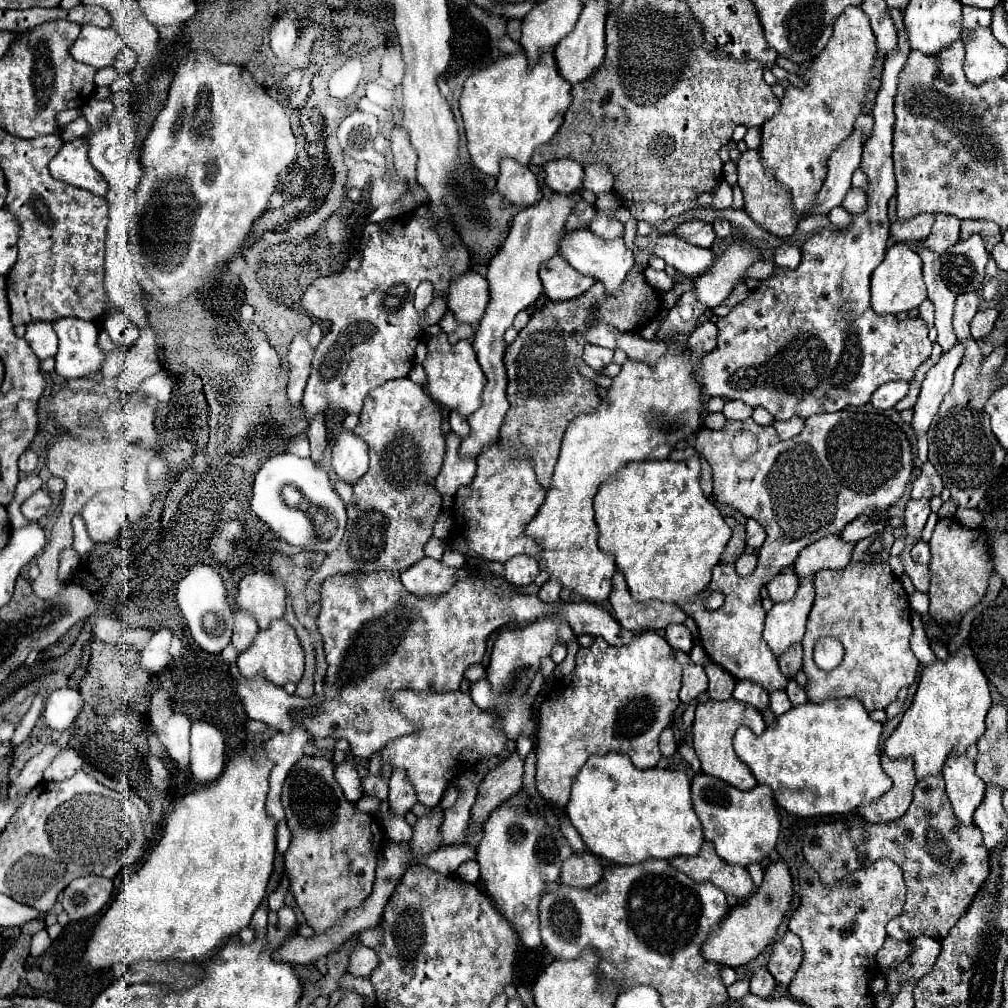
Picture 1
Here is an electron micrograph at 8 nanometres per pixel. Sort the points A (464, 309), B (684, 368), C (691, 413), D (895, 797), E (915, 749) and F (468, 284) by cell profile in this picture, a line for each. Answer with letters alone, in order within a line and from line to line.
A F
B C
D
E

